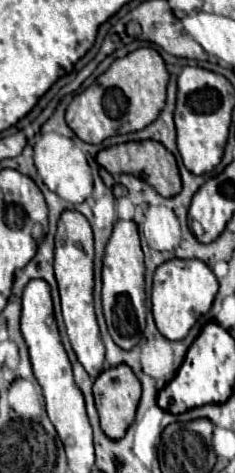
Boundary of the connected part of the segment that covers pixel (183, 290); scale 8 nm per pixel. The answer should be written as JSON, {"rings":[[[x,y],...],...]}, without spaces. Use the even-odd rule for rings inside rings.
{"rings":[[[173,258],[163,262],[153,276],[153,290],[151,290],[151,304],[153,304],[153,318],[159,332],[167,340],[183,340],[191,326],[197,322],[201,314],[205,314],[213,298],[217,294],[217,278],[205,262],[199,260],[181,260]]]}

